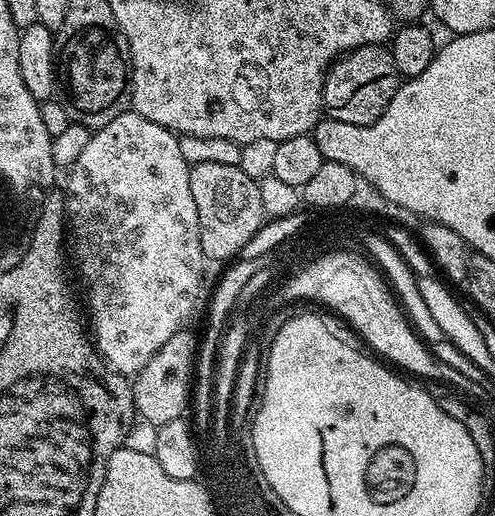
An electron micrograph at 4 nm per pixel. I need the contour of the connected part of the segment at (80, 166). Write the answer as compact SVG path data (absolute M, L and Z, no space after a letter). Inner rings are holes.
M128 111L117 115L113 123L105 123L105 127L94 130L89 139L89 147L81 151L81 155L69 170L69 176L71 178L67 181L67 193L65 192L65 221L69 226L69 245L70 248L71 245L75 248L75 261L79 264L79 273L83 276L84 287L87 288L85 309L89 314L89 329L93 334L95 348L114 372L134 375L142 371L145 363L153 359L153 355L157 355L162 345L169 343L169 339L173 339L173 335L186 326L183 324L190 319L191 312L195 309L195 296L198 295L199 284L203 281L205 258L199 238L197 203L193 201L193 191L190 187L191 166L188 165L185 155L181 155L179 137L172 130L153 123L153 119L145 119L145 115Z

